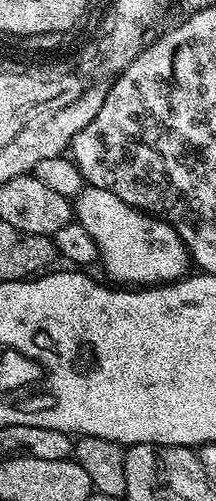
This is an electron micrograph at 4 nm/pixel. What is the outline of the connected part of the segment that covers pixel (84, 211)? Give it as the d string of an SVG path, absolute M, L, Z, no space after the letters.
M84 187L74 197L73 216L96 243L98 263L103 264L104 270L115 279L112 281L120 285L174 284L188 275L192 267L193 261L185 242L171 224L121 202L121 198L117 198L117 194L109 194L109 190Z

